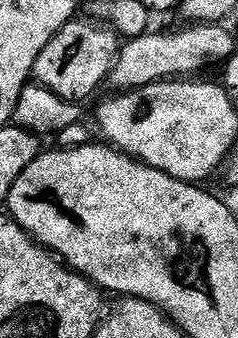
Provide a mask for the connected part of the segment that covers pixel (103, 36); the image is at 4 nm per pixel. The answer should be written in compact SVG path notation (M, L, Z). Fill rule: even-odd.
M75 18L64 25L60 34L56 34L56 38L52 38L52 42L48 42L44 50L40 50L40 58L36 58L34 67L33 79L67 104L85 102L98 87L107 83L107 76L113 68L120 47L117 32L89 19L82 19Z

